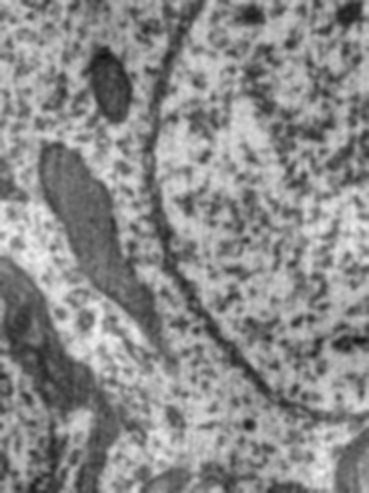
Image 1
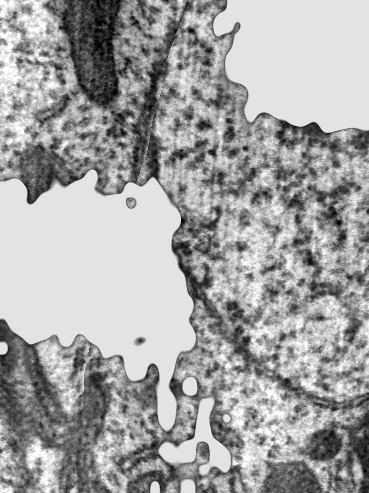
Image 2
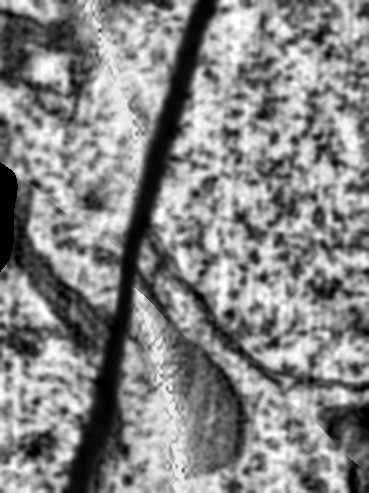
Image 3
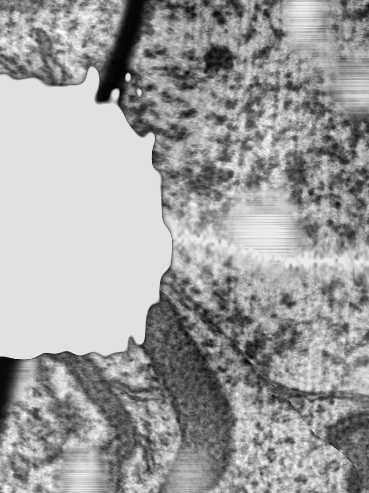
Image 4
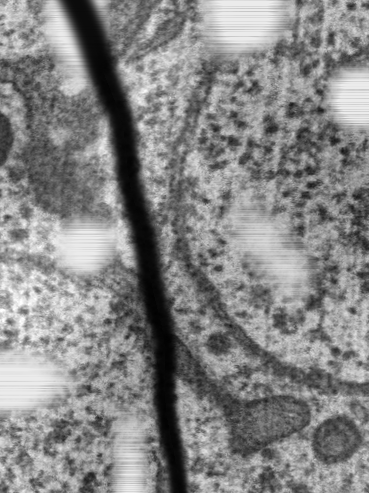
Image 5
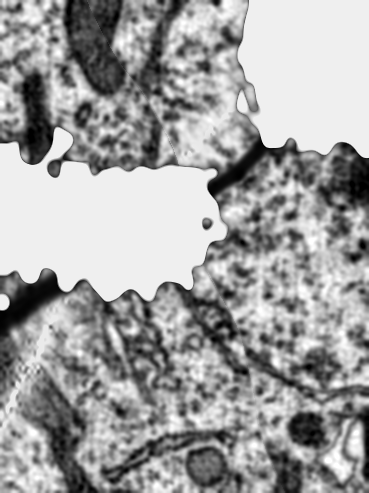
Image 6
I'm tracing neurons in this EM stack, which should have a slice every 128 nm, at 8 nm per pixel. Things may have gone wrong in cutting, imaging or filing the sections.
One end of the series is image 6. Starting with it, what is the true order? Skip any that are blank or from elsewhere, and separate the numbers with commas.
6, 2, 1, 4, 3, 5

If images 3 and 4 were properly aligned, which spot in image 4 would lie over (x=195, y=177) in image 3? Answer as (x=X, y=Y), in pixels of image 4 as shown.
(x=177, y=184)

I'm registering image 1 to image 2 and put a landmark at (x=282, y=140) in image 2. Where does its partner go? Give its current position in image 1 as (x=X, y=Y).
(x=276, y=158)

